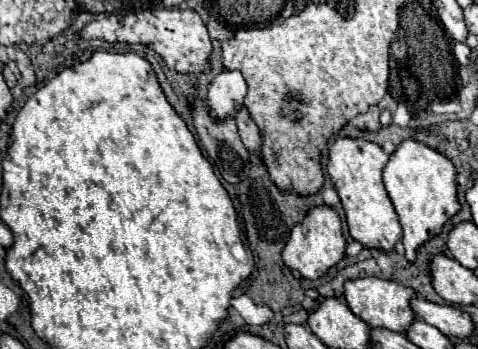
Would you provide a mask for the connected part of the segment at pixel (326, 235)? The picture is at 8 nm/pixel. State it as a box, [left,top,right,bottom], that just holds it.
[283,205,345,279]

